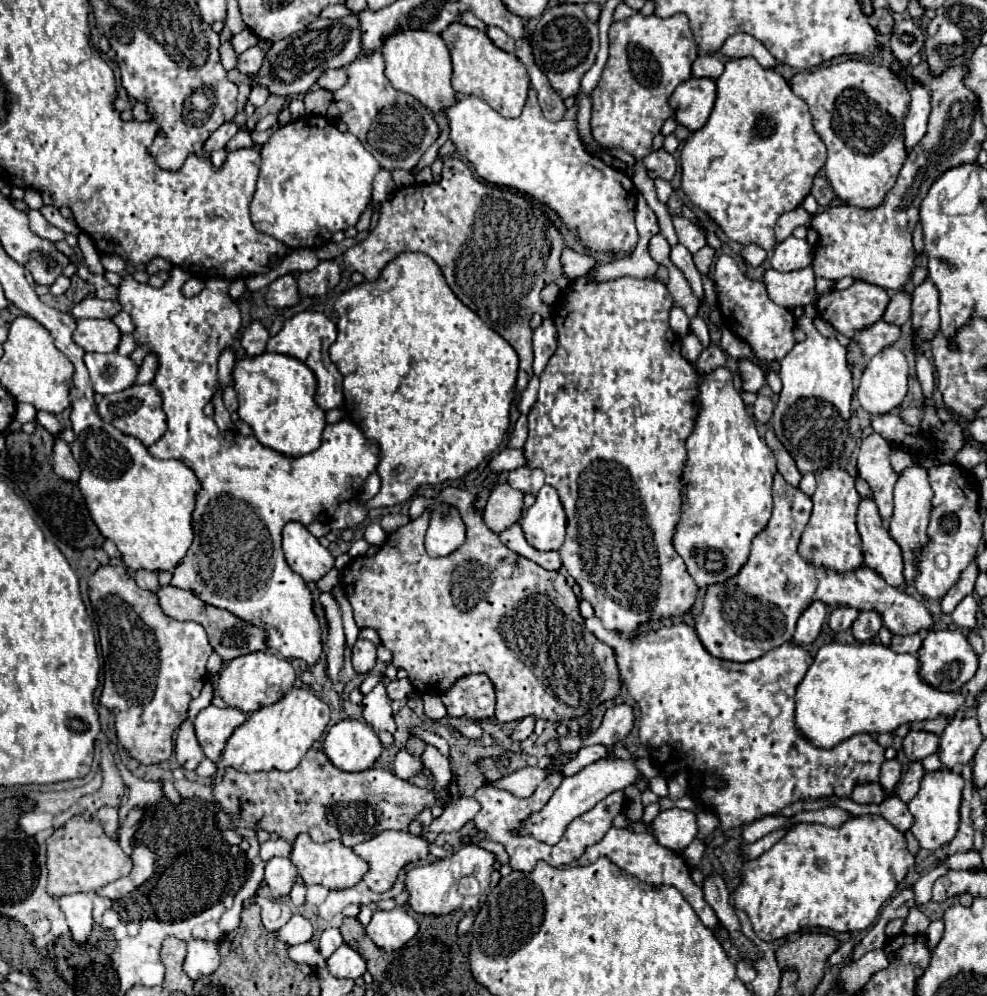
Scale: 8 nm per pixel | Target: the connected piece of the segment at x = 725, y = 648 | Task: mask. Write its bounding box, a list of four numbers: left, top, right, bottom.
[696,474,934,662]

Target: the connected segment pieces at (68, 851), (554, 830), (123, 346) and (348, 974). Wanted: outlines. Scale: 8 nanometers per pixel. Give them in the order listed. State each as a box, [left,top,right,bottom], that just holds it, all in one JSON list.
[[48,816,132,898],[522,758,638,844],[116,334,136,356],[328,944,366,980]]

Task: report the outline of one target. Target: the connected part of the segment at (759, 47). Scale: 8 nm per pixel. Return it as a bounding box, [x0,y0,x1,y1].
[720,34,778,68]

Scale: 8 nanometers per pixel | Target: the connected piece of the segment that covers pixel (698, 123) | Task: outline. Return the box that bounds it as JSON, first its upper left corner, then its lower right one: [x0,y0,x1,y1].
[670,78,716,132]

